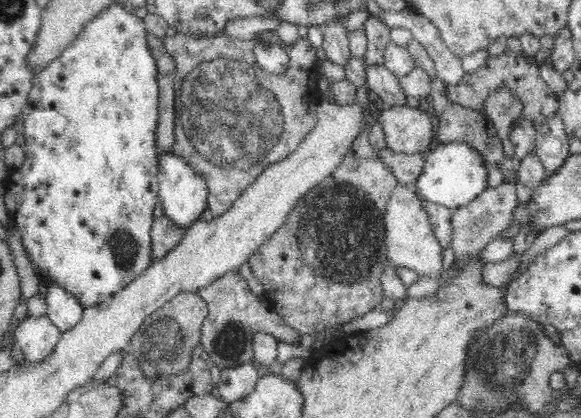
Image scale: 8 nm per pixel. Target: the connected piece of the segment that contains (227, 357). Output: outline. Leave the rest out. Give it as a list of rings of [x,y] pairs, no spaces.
[[[238,271],[225,273],[196,292],[207,303],[209,309],[209,315],[202,323],[200,345],[203,346],[204,353],[211,364],[215,364],[220,370],[251,363],[253,359],[252,331],[268,332],[278,341],[301,344],[302,336],[298,331],[284,324],[283,319],[272,311],[268,301],[256,297]]]

